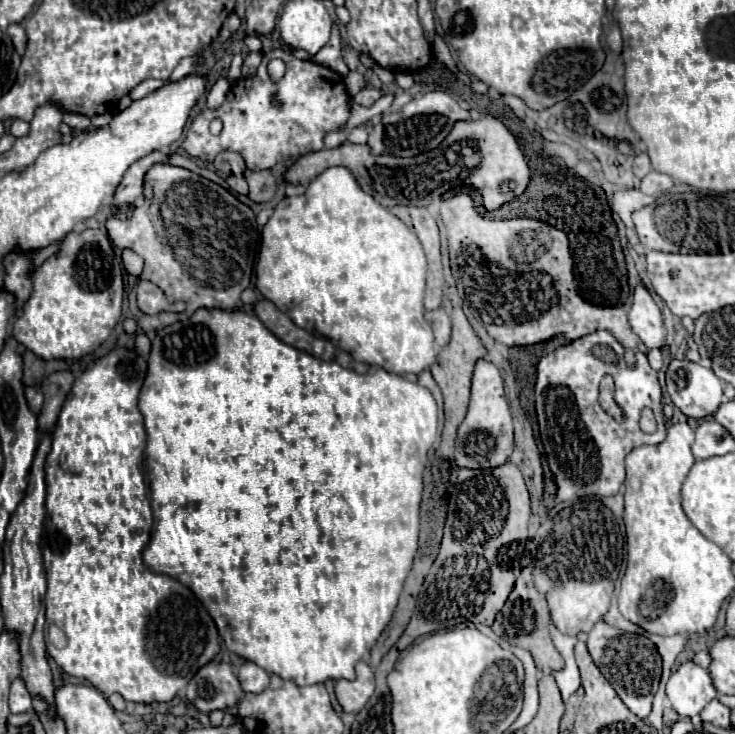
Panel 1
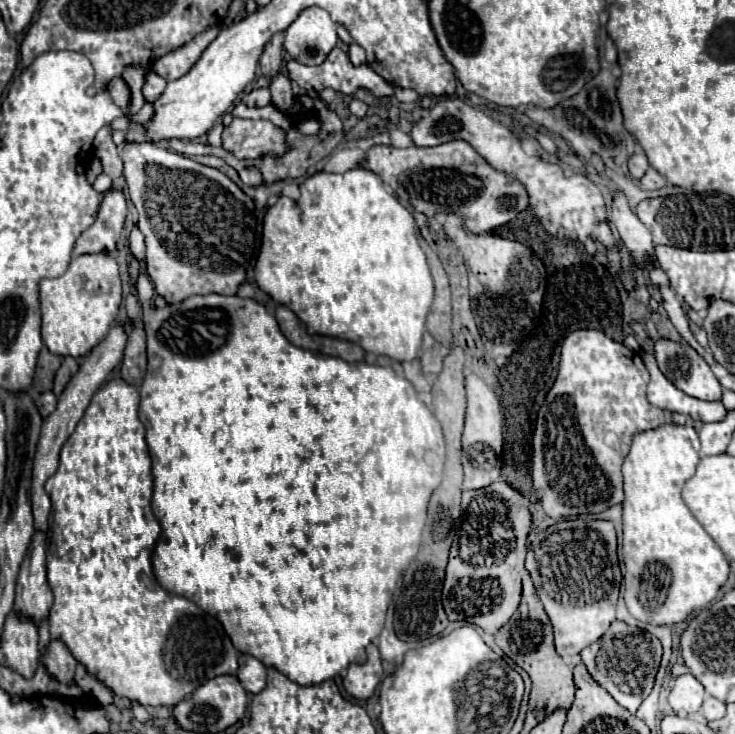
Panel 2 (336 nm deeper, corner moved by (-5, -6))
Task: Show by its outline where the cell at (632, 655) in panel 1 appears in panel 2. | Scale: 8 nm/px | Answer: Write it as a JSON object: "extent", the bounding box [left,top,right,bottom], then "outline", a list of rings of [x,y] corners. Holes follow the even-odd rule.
{"extent":[581,620,661,714],"outline":[[[615,620],[611,628],[601,636],[597,648],[585,648],[581,652],[583,664],[587,666],[589,674],[631,714],[635,714],[641,702],[651,694],[661,656],[661,642],[653,634],[627,626],[619,620]]]}

